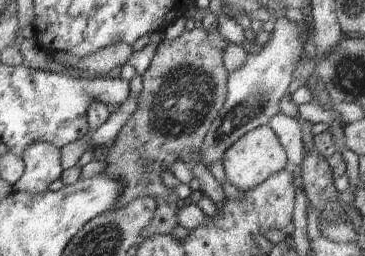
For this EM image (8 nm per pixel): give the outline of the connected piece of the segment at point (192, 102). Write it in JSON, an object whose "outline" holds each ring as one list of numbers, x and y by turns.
{"outline":[[216,25,215,28,209,31,206,31,203,27,194,28,190,32,185,31,181,36,176,36,174,40,161,41,151,65,143,72,143,90,138,96,137,110,133,112,133,116,123,126,111,146,91,148,95,150,95,160,105,162,105,176,115,176,123,182,125,190,119,196,119,204,115,206,115,209,129,204,139,196,149,195,157,200,155,216,153,216,151,224,147,224,146,229,141,232,141,236,146,238,159,234,169,236,179,224,177,222,178,196,170,191,165,196,167,189,162,182,162,174,167,172,173,166,173,162,177,162,177,160,185,162,191,168,200,162,201,146,207,135,207,130,221,112,227,97,229,73,222,63,222,54,229,43,221,35]]}

